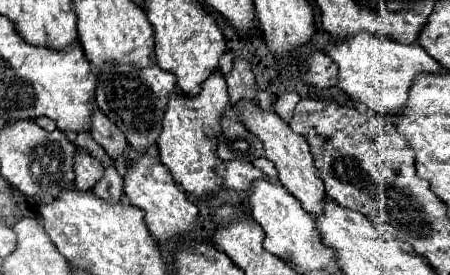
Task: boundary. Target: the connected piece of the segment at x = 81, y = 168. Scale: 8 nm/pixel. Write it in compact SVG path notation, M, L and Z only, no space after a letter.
M78 150L74 156L74 170L76 170L76 182L74 186L78 190L92 190L98 182L98 178L102 178L102 164L98 158L94 158L90 152Z

